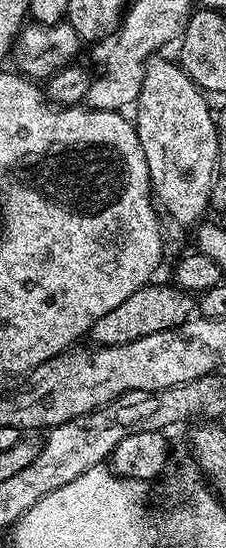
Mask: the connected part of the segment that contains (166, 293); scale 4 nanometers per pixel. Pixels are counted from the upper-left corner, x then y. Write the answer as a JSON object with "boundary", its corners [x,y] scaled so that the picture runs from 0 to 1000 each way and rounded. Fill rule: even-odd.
{"boundary":[[[783,520],[681,522],[619,526],[602,535],[584,535],[584,542],[566,542],[566,549],[513,557],[513,564],[496,564],[482,571],[460,571],[460,578],[442,578],[442,586],[407,593],[389,613],[394,624],[438,633],[549,630],[566,622],[602,622],[673,608],[757,604],[770,597],[805,595],[863,573],[867,546],[845,533],[814,531]]]}

